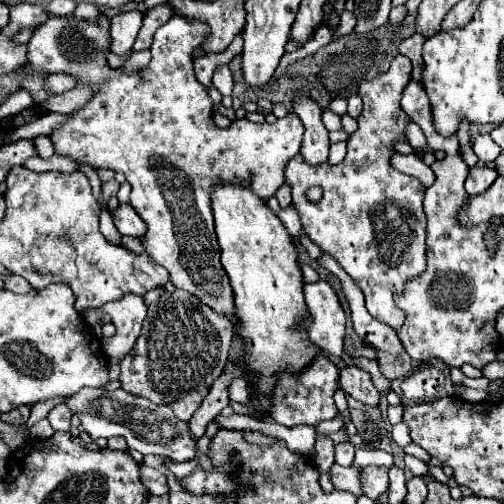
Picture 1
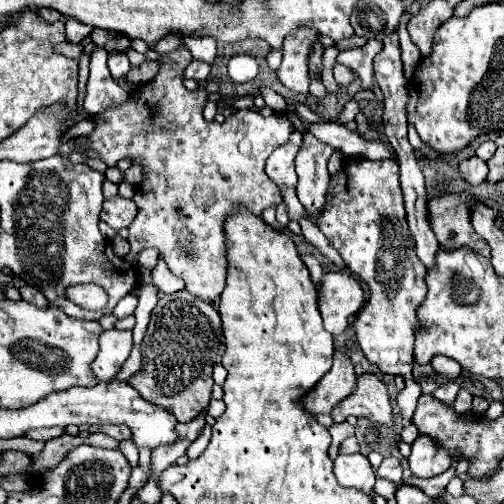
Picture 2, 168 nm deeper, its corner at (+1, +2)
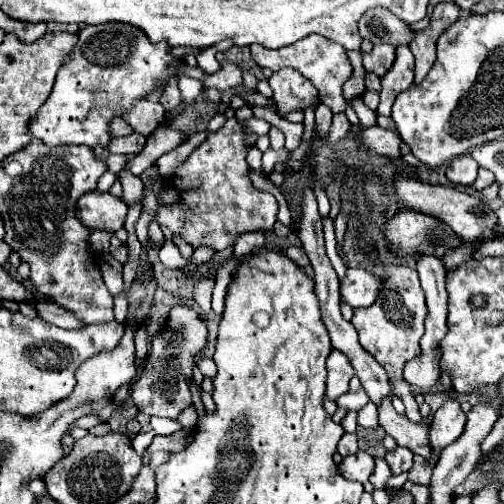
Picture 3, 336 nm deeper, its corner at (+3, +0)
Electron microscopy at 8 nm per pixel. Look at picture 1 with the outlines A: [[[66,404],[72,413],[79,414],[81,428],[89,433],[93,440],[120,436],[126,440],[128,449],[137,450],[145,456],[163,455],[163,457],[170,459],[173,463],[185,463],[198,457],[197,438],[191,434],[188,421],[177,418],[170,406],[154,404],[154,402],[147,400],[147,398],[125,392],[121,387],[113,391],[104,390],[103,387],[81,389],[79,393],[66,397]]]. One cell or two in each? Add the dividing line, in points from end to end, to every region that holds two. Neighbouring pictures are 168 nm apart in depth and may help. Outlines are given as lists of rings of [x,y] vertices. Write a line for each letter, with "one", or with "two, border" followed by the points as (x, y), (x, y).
A: one

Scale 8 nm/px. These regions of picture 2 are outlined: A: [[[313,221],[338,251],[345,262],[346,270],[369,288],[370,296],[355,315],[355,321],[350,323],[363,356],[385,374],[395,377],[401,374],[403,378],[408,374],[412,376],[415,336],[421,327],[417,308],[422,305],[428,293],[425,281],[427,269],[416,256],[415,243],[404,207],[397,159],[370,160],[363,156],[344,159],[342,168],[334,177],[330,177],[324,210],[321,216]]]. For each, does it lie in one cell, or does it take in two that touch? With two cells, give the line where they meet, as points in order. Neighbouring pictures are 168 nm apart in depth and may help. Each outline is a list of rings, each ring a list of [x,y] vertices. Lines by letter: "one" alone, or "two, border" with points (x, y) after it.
A: one

